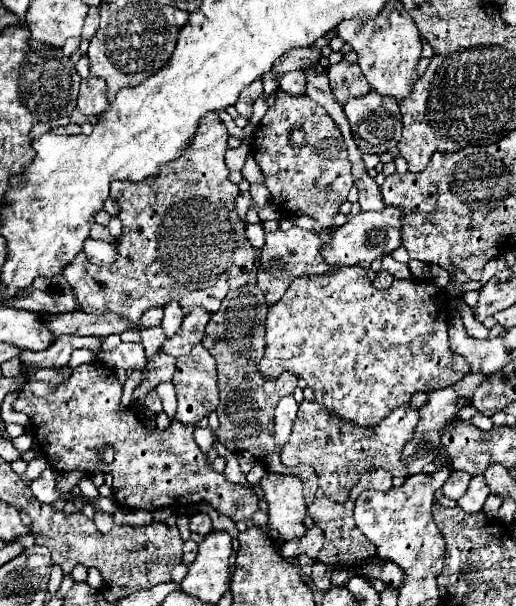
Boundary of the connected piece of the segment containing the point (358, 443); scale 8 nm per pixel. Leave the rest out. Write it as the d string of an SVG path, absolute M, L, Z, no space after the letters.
M304 399L298 405L298 415L294 419L290 439L282 447L280 459L286 467L296 467L298 463L312 465L318 475L316 497L328 497L340 503L348 497L350 489L368 469L388 469L392 475L406 477L406 461L402 459L402 449L414 437L416 421L418 409L404 405L394 409L374 427L360 427L324 409L318 401Z

